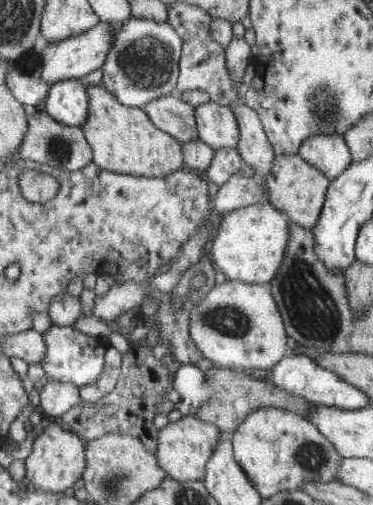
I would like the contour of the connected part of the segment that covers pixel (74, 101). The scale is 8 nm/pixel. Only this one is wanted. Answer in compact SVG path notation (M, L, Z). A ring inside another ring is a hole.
M73 78L54 83L45 101L45 109L67 126L83 127L90 115L86 81Z

